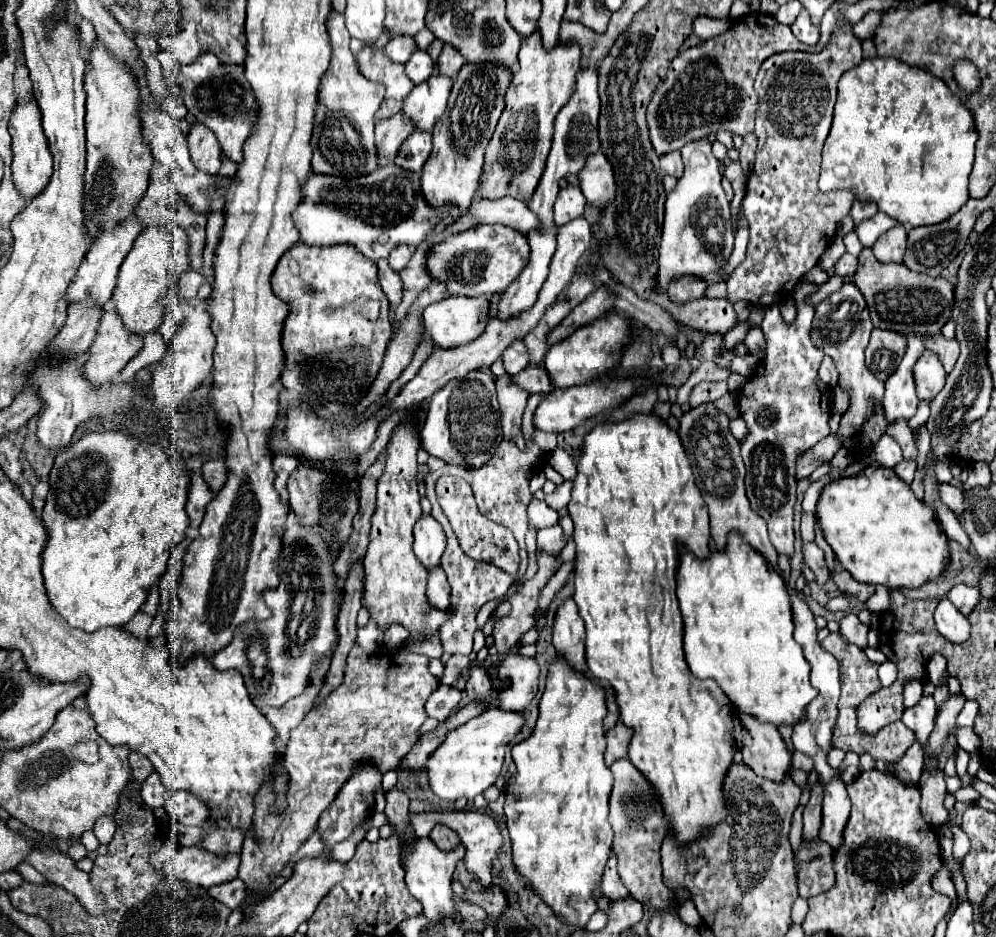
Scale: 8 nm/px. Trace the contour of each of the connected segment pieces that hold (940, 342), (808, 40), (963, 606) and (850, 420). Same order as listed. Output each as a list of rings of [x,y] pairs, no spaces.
[[[938,333],[938,335],[930,337],[930,339],[926,339],[926,347],[930,351],[934,351],[942,359],[946,373],[950,373],[954,369],[954,363],[956,363],[958,353],[960,353],[956,339],[944,339],[944,335]]]
[[[802,9],[800,15],[796,17],[796,21],[792,23],[792,31],[806,45],[814,45],[818,41],[818,37],[820,37],[820,31],[818,31],[818,27],[814,27],[810,23],[810,17],[808,17],[806,9]]]
[[[960,583],[958,587],[952,587],[950,589],[948,599],[956,605],[956,609],[962,615],[968,615],[974,609],[974,605],[978,605],[980,595],[978,595],[978,589],[976,587],[966,587],[964,583]]]
[[[852,281],[844,283],[836,293],[832,293],[816,307],[812,323],[812,341],[816,347],[820,347],[826,355],[834,359],[836,369],[840,373],[838,385],[844,391],[850,391],[850,407],[840,421],[840,433],[844,437],[854,437],[854,431],[864,429],[864,423],[876,413],[876,401],[882,401],[884,395],[884,383],[876,379],[864,365],[864,349],[868,345],[870,333],[872,333],[872,321],[866,301],[862,299],[862,293],[858,291],[858,287],[854,287]]]

